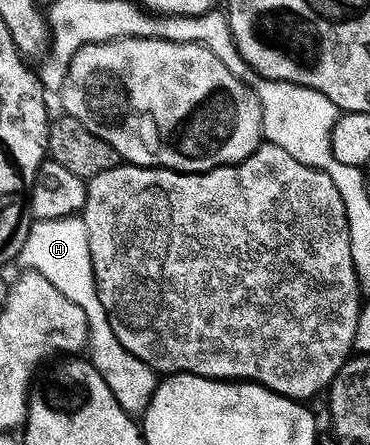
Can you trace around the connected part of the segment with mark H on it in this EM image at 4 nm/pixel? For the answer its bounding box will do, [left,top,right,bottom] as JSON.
[16,215,158,415]

